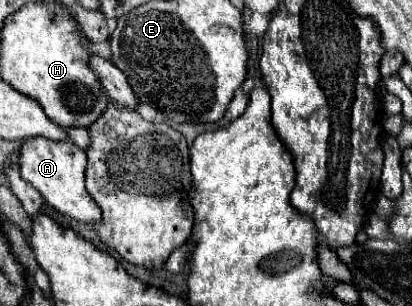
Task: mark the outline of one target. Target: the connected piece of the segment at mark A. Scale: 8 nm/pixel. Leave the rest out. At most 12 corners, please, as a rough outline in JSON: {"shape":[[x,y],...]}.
{"shape":[[28,139],[20,175],[48,205],[100,221],[86,193],[86,153],[72,141]]}

